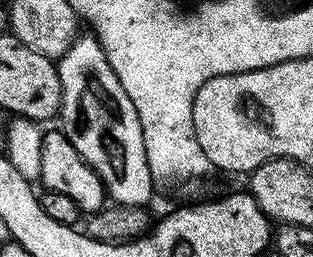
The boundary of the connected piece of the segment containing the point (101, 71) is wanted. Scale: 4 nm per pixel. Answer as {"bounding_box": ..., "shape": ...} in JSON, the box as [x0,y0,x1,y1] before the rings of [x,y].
{"bounding_box":[57,35,157,207],"shape":[[[80,35],[72,42],[68,52],[57,60],[59,81],[61,82],[61,131],[73,142],[73,150],[85,158],[85,162],[101,178],[103,189],[116,205],[139,207],[149,205],[151,191],[157,188],[156,181],[151,179],[149,158],[145,150],[145,134],[141,130],[141,118],[137,114],[137,106],[125,94],[125,86],[113,74],[113,66],[109,66],[109,58],[105,58],[105,50],[94,35]]]}

